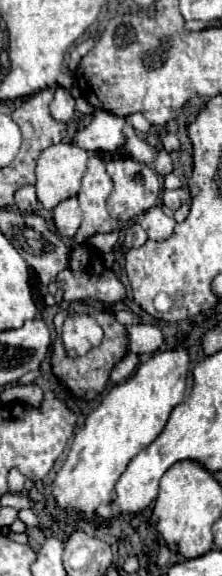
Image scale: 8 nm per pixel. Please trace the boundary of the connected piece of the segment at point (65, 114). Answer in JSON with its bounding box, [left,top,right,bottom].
[51,88,75,122]

